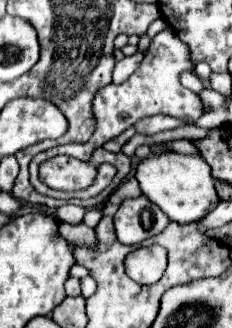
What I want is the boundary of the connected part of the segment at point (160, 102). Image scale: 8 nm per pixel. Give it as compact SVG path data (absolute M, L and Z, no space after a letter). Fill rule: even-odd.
M166 28L162 30L150 44L150 48L146 50L146 56L142 60L142 64L138 66L138 70L124 82L124 84L108 84L104 86L94 102L92 102L92 112L94 112L94 118L96 118L96 130L90 138L88 144L66 144L54 147L47 151L39 153L32 162L30 162L30 182L34 184L34 188L40 192L40 194L46 194L46 196L52 196L52 198L92 198L96 196L98 192L102 192L116 174L116 168L108 163L103 163L98 168L96 178L94 178L94 184L86 190L78 190L78 192L56 192L54 188L48 188L44 186L40 178L38 178L38 168L42 162L51 159L59 155L66 155L73 157L84 162L88 162L92 156L92 150L102 146L104 142L108 142L110 138L122 134L126 128L130 128L132 124L136 124L138 120L146 118L146 116L154 116L154 114L168 114L168 116L174 116L174 118L182 118L182 120L196 120L202 116L202 102L200 98L186 90L180 82L178 82L178 72L182 70L192 70L192 64L188 62L190 56L188 56L188 50L186 50L186 44L172 32L172 28Z

